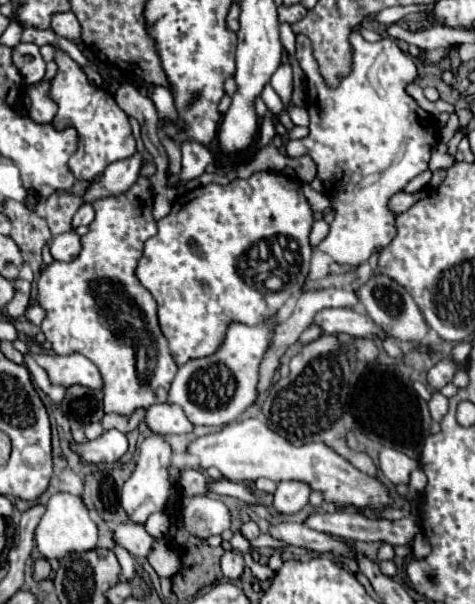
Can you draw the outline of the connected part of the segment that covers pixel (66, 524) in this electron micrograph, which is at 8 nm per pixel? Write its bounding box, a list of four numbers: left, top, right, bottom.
[35,493,97,559]

